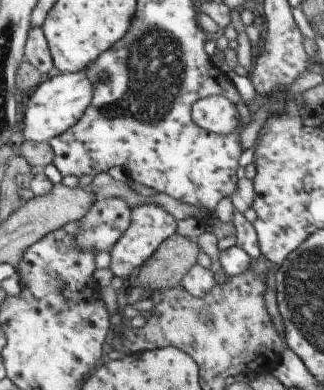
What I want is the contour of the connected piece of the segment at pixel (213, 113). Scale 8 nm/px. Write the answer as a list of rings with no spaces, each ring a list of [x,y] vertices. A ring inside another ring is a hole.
[[[219,95],[207,97],[195,104],[193,115],[202,129],[218,135],[231,135],[242,124],[238,106]]]

